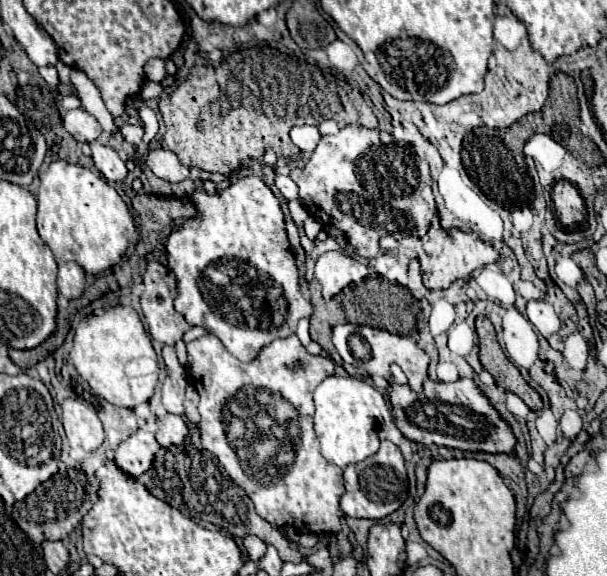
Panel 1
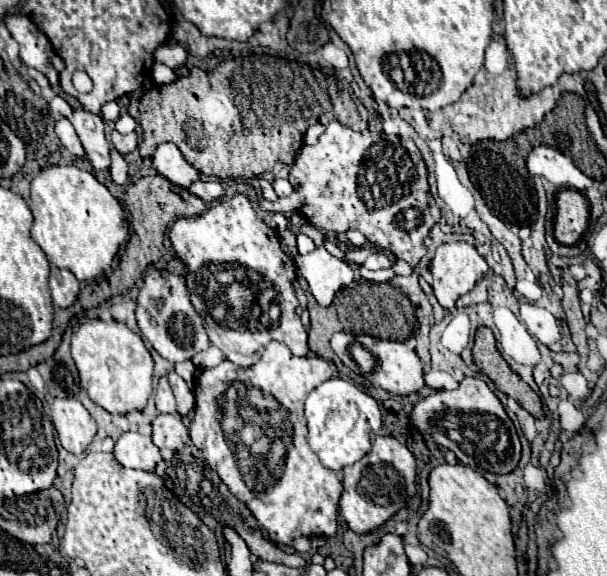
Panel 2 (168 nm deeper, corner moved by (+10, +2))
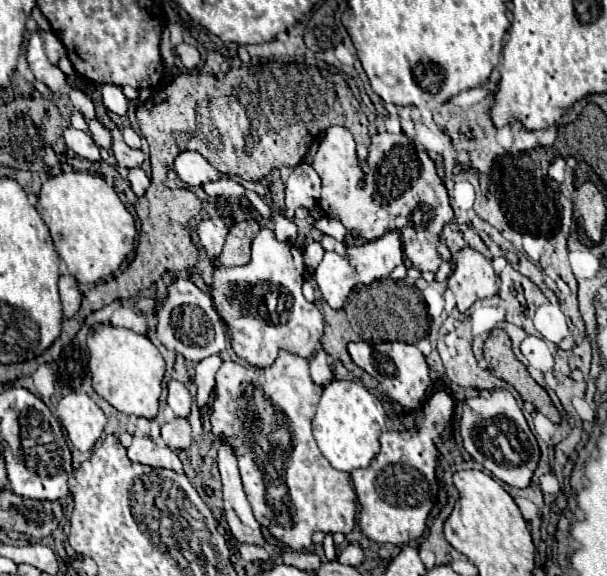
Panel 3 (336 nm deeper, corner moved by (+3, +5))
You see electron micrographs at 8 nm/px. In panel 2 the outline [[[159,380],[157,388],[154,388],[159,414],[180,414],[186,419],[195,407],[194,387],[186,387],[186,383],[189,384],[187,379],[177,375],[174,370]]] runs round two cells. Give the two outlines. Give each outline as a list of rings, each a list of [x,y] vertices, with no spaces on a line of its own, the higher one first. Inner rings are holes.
[[[174,370],[167,375],[167,379],[177,402],[177,414],[186,419],[186,416],[195,407],[194,387],[192,385],[186,387],[186,383],[189,384],[187,379],[177,375]]]
[[[167,376],[159,380],[157,388],[154,388],[156,409],[159,414],[177,414],[177,402]]]

